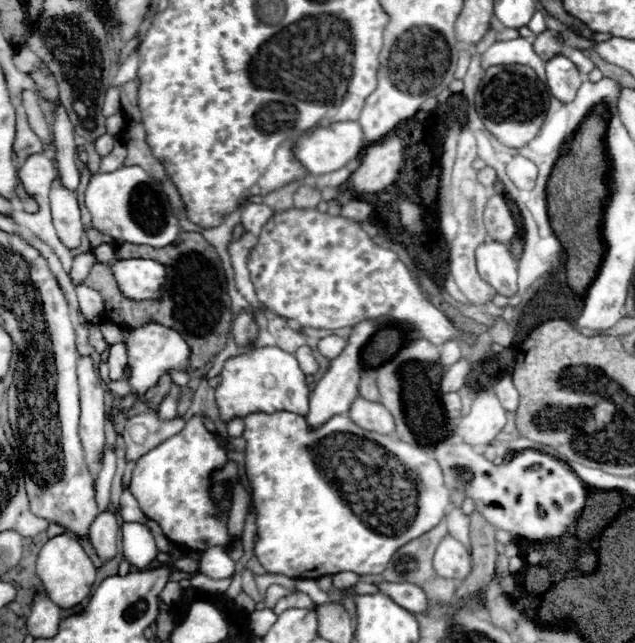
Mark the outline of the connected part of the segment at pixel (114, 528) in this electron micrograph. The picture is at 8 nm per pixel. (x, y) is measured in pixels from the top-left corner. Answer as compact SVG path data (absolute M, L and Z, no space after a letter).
M99 512L89 526L89 542L93 544L99 558L109 560L119 552L119 522L117 514Z

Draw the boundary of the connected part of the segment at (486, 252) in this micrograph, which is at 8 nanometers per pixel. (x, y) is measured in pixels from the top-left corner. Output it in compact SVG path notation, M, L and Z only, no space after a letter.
M489 240L477 250L479 276L489 282L499 294L517 294L517 262L509 252L507 244Z

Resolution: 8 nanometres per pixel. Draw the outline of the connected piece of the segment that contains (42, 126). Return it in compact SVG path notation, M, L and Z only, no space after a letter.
M23 92L23 104L25 104L25 110L27 110L27 116L29 116L29 124L33 128L33 132L43 140L45 148L49 152L53 152L53 136L51 136L51 130L47 126L47 120L43 116L43 112L39 110L39 104L35 100L35 94L31 92Z

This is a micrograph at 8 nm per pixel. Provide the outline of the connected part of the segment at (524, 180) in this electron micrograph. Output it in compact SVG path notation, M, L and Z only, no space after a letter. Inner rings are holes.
M515 156L513 158L513 164L509 164L509 170L507 170L509 178L519 186L519 188L533 188L533 182L535 182L535 164L533 162L527 162L523 156ZM529 166L533 166L533 170L529 170Z

